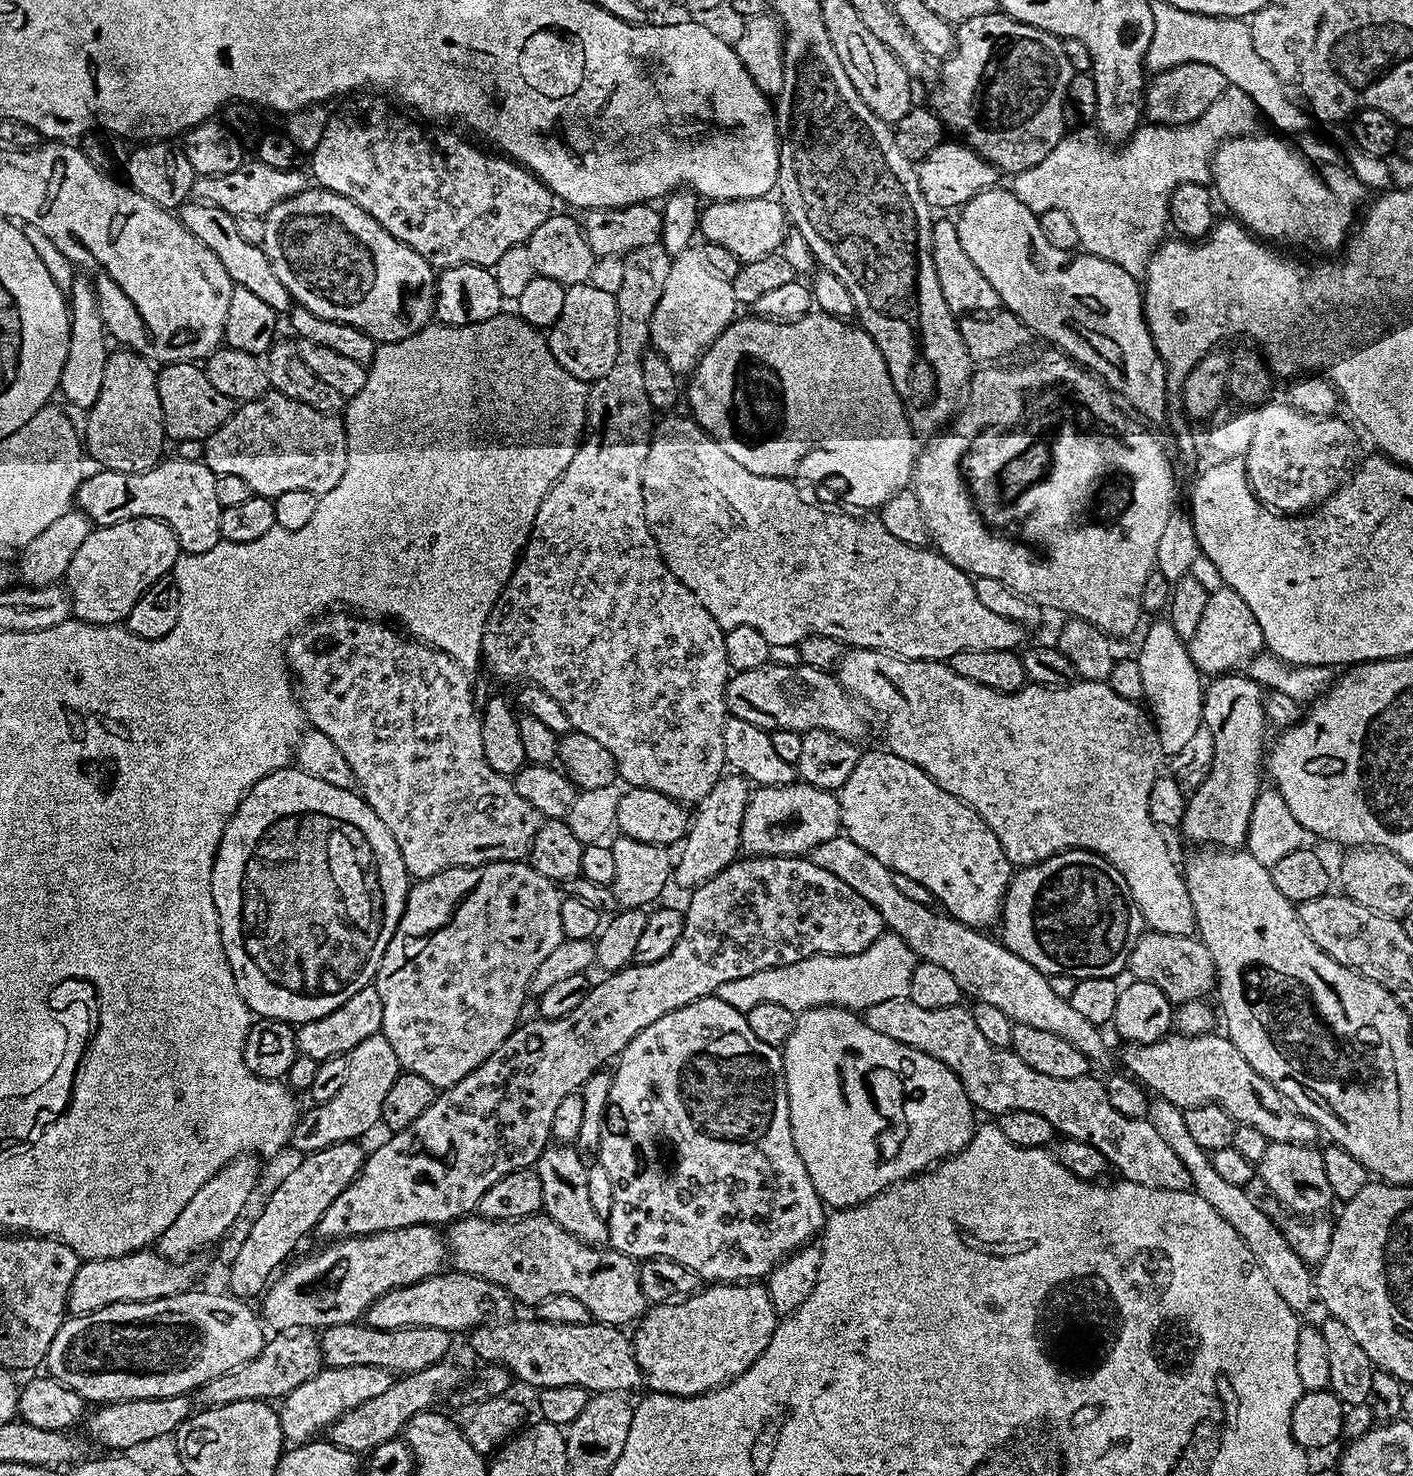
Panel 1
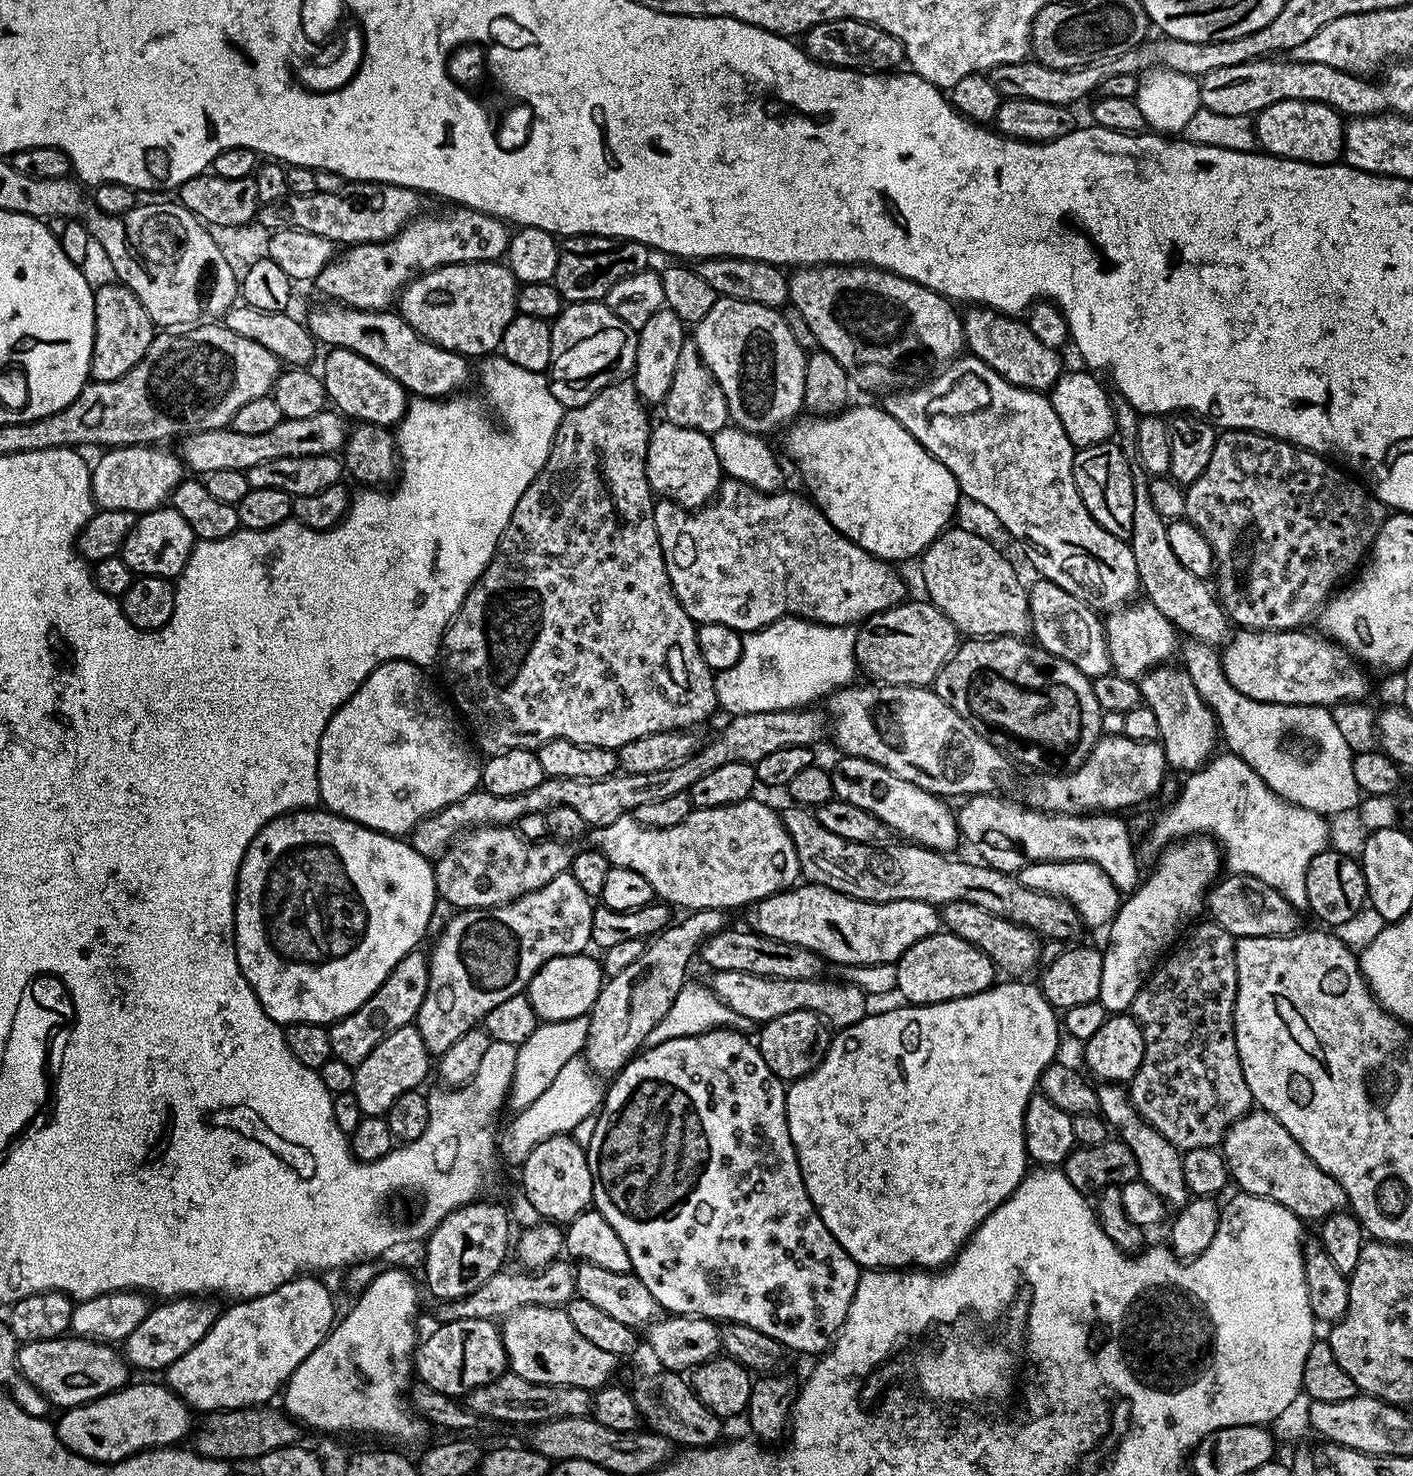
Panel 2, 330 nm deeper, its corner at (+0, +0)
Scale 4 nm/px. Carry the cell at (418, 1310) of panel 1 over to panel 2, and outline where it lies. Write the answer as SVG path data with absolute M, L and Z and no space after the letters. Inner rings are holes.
M522 1306L508 1316L503 1317L499 1330L500 1337L504 1339L504 1349L508 1355L511 1372L526 1378L526 1382L595 1390L604 1387L615 1377L612 1375L616 1372L617 1356L594 1346L590 1342L586 1342L586 1338L582 1338L582 1334L578 1334L578 1330L571 1324L568 1313L563 1307Z

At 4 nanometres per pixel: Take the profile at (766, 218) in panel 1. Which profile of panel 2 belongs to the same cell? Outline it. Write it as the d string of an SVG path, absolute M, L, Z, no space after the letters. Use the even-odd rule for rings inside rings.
M821 264L819 266L800 266L788 277L788 299L791 307L802 310L806 314L806 323L810 330L814 330L814 338L817 345L829 352L845 368L851 383L858 389L865 388L868 392L880 392L879 394L892 394L897 390L907 390L917 387L929 379L933 374L945 369L953 360L957 359L965 351L964 321L961 313L956 313L957 305L947 296L939 296L934 290L914 282L910 278L902 278L898 274L888 271L887 268L873 268L859 264Z

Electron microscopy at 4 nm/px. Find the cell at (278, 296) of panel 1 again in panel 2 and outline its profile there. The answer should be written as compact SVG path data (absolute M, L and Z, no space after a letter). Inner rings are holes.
M335 302L327 306L329 308L316 308L306 316L309 332L321 345L349 348L362 354L362 358L374 362L374 366L390 374L390 378L398 381L404 391L413 397L447 398L463 389L460 387L468 380L469 357L460 356L422 338L400 317L399 311L371 312L347 308Z

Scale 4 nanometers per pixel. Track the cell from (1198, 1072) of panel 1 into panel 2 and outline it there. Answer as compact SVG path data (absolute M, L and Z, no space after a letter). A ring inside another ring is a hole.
M1263 1110L1247 1112L1241 1120L1228 1127L1222 1141L1224 1161L1228 1164L1229 1177L1241 1193L1261 1196L1286 1206L1301 1221L1319 1222L1330 1214L1341 1211L1348 1203L1348 1196L1332 1176L1326 1175L1302 1150L1300 1143L1274 1118Z

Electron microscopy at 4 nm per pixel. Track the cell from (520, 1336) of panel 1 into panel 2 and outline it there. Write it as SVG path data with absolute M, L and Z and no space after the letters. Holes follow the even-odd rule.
M667 1370L657 1371L657 1376L648 1376L630 1391L638 1406L643 1423L651 1431L672 1440L673 1445L688 1448L710 1448L721 1443L724 1432L721 1417L716 1416L699 1400L691 1383L683 1375Z

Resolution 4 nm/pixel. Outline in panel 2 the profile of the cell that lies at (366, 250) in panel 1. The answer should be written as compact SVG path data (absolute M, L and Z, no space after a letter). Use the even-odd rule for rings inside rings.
M487 260L469 264L444 264L431 272L421 272L405 288L400 289L398 311L400 317L422 338L460 356L483 358L499 349L502 334L506 334L506 326L510 326L513 316L517 315L517 291L516 275L508 269L507 263Z

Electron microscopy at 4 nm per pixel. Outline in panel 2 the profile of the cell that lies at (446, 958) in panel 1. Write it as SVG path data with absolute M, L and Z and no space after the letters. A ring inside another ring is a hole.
M571 871L558 874L554 882L546 882L542 890L534 890L522 898L496 908L466 908L455 913L456 917L445 926L428 956L428 989L426 998L418 1010L415 1026L422 1034L429 1057L439 1058L470 1029L477 1027L494 1006L506 1002L506 998L521 995L540 967L560 955L583 953L589 947L590 918L594 904L574 882Z

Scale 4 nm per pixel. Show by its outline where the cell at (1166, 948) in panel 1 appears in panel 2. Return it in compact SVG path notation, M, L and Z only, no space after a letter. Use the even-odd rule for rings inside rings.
M789 806L783 809L782 819L790 838L794 842L794 850L798 854L800 871L805 881L821 884L830 890L838 890L847 896L853 896L866 902L926 902L943 906L950 902L974 902L974 906L982 906L982 910L990 910L990 914L998 914L998 918L1006 918L1015 924L1021 924L1035 932L1041 938L1049 936L1052 940L1068 940L1076 936L1082 929L1082 921L1075 907L1068 900L1049 893L1036 892L1022 886L1015 875L990 868L983 862L971 864L968 860L951 860L951 855L935 852L933 848L923 848L911 842L885 842L882 844L863 844L850 842L846 838L838 838L838 834L830 834L822 822L818 822L815 811L807 807Z

